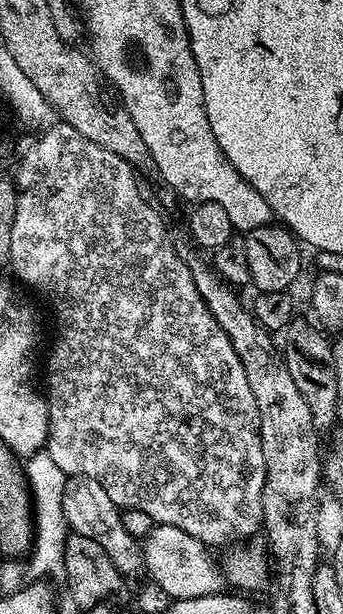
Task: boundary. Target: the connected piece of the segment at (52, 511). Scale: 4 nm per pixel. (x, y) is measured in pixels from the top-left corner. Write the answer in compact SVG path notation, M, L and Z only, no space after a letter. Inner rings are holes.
M46 451L36 452L27 459L24 466L27 485L32 497L32 523L34 525L34 539L28 562L28 572L32 578L46 576L48 578L65 577L64 554L66 540L70 535L67 520L64 518L63 496L64 486L68 479L66 472L57 466L52 456Z

